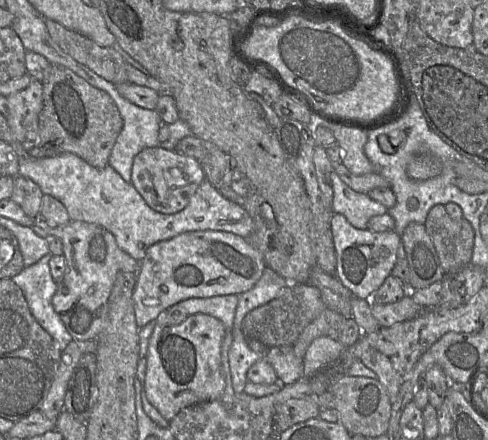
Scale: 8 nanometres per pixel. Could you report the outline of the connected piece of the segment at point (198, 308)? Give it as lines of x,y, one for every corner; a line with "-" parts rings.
222,295
205,298
189,298
183,300
168,310
185,312
189,316
195,314
208,314
219,319
225,327
225,336
221,345
221,365
225,376
225,390
221,401
230,405
235,396
232,388
232,379
229,367
229,350
233,341
232,328
238,304
238,295

